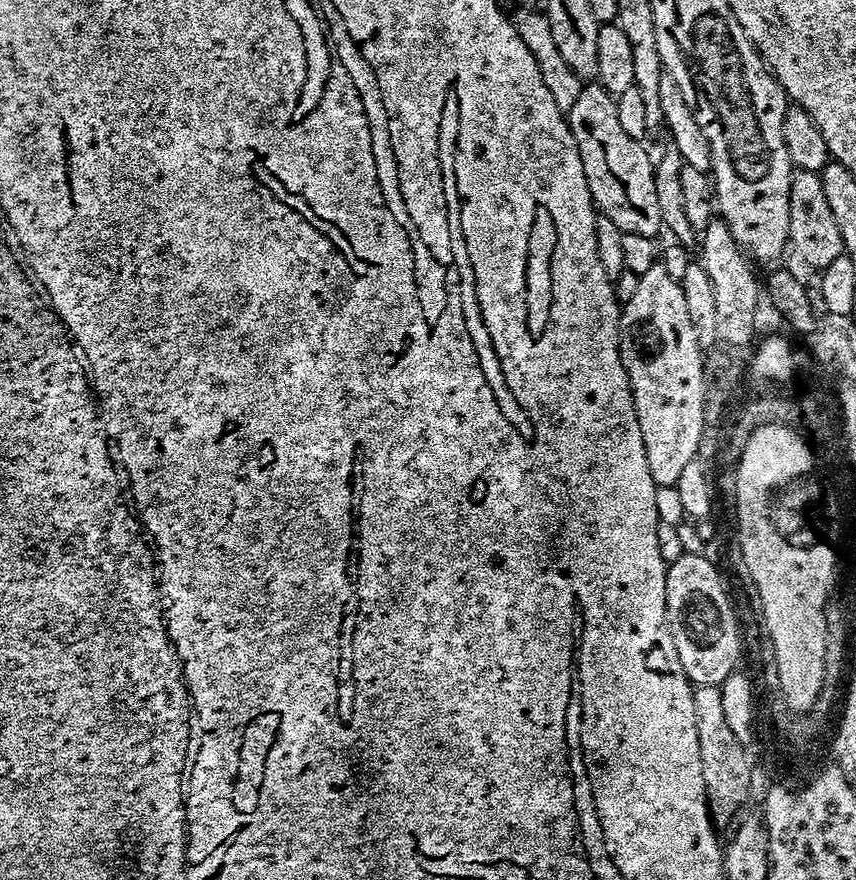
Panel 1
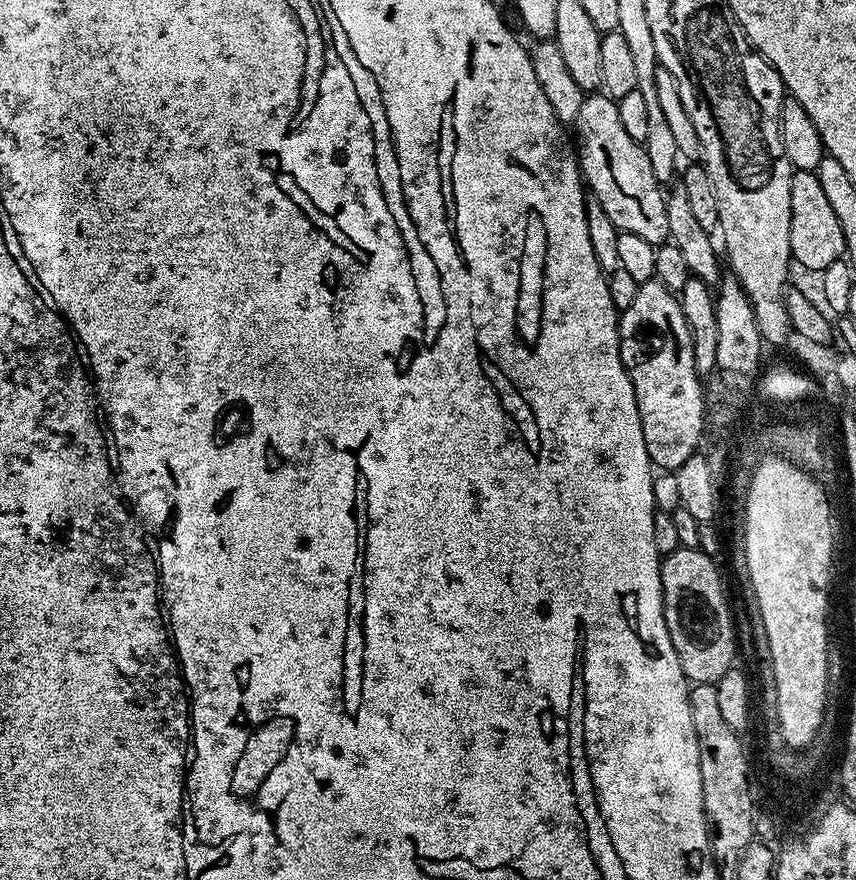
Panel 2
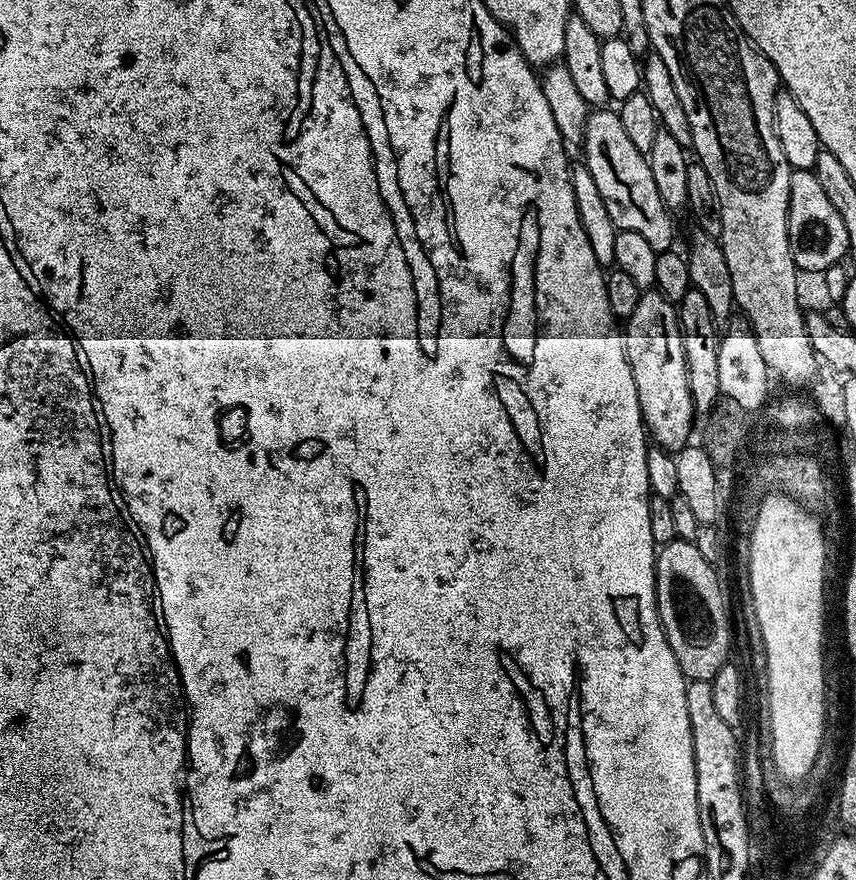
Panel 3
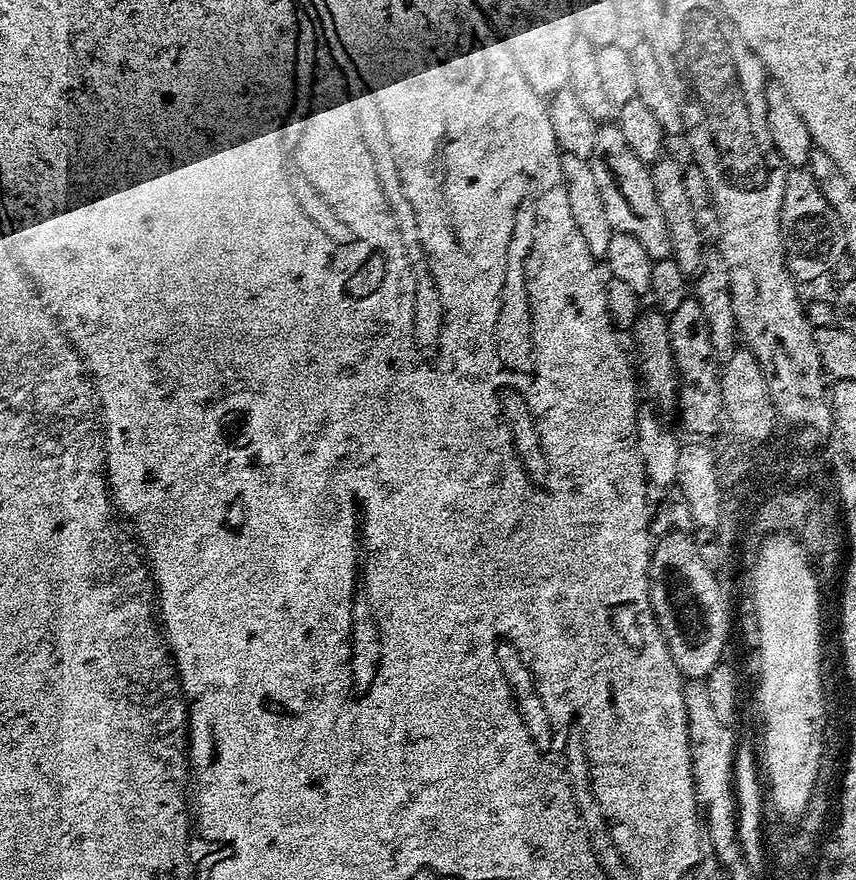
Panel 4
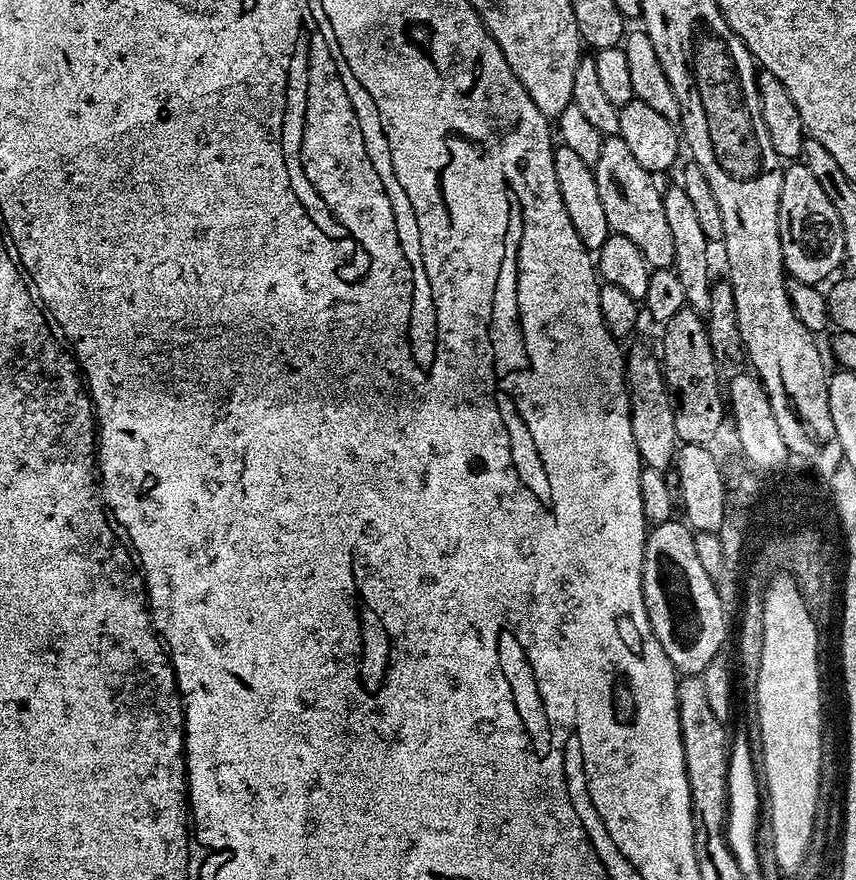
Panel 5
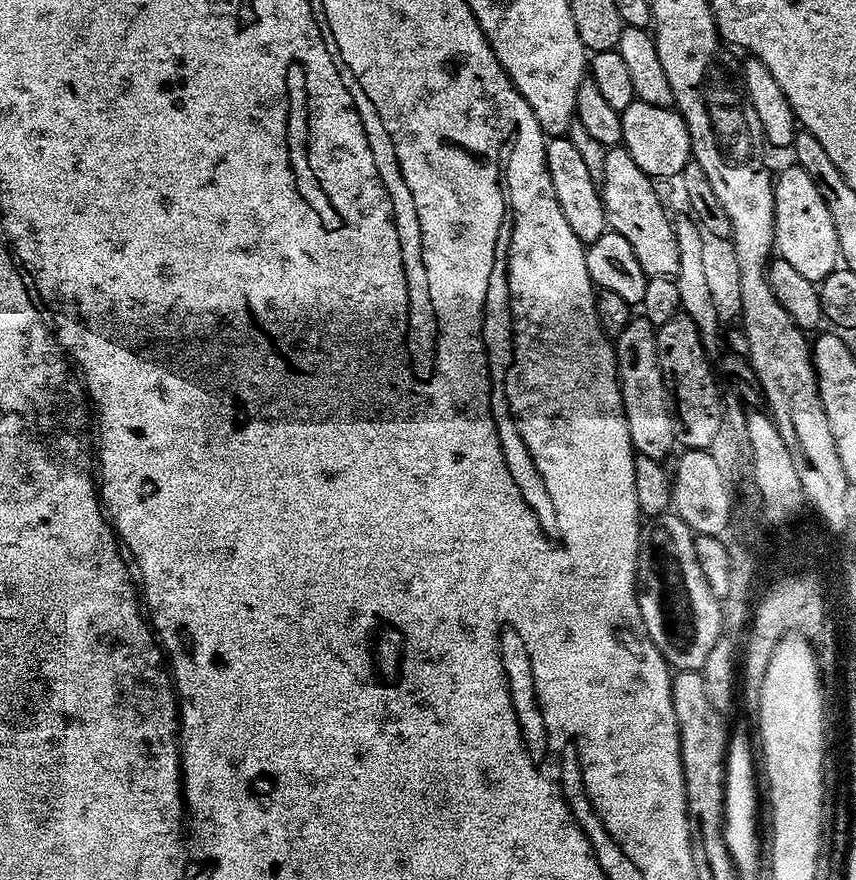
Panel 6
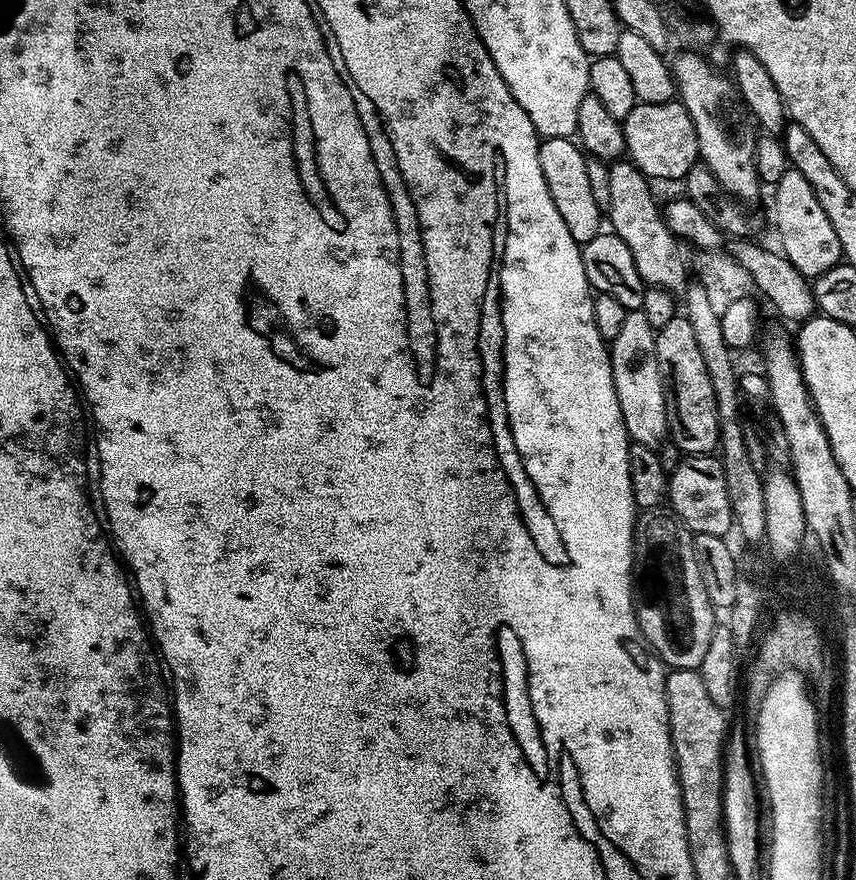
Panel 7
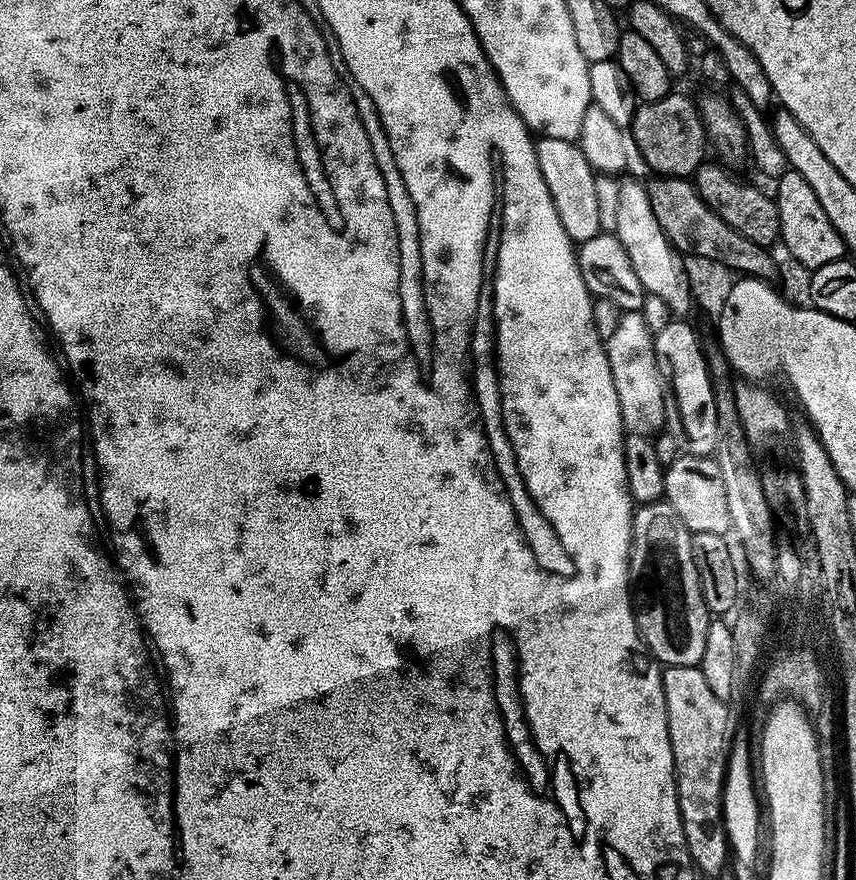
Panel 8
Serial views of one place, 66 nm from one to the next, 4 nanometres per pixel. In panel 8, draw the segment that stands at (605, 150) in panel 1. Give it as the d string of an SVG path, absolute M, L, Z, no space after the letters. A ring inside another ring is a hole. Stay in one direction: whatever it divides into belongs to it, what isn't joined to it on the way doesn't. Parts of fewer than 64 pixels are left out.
M621 179L619 183L618 222L614 235L622 242L626 258L630 258L630 266L634 266L634 274L638 274L638 282L642 282L645 293L662 298L673 317L687 317L687 312L694 308L694 297L684 265L685 257L659 225L651 209L647 187L636 180Z

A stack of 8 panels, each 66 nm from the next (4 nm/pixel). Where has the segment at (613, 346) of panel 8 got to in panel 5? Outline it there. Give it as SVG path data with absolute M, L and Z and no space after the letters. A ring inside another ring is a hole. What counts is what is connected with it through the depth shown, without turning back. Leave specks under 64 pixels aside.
M644 344L627 349L624 362L624 383L628 390L630 426L634 434L634 446L638 446L640 462L646 468L661 470L673 467L678 441L674 430L674 410L670 410L668 391L664 385L664 370L657 353Z

